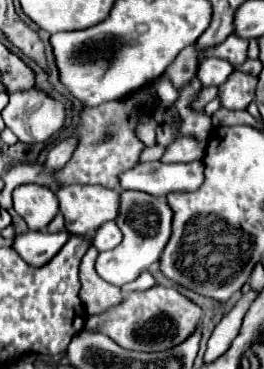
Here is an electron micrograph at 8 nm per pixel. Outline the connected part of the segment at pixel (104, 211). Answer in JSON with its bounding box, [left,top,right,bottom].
[56,185,120,235]

